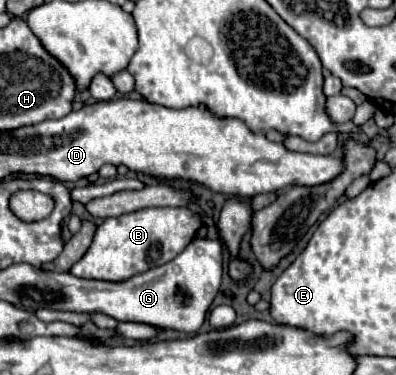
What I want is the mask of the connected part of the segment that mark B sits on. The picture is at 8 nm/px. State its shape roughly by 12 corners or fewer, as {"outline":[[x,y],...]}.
{"outline":[[149,207],[109,217],[71,267],[125,281],[193,241],[201,215]]}

